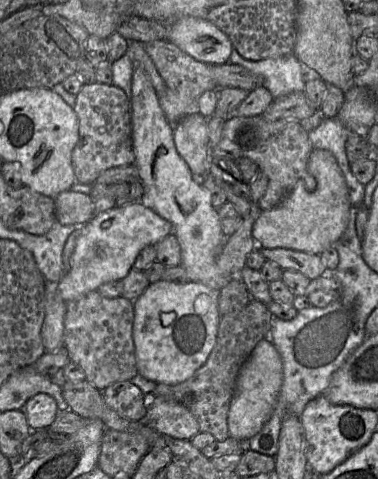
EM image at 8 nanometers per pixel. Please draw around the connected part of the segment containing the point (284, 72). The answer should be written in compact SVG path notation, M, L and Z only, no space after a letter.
M233 47L230 61L259 76L262 86L270 91L274 99L294 92L304 92L306 88L304 66L294 53L278 58L251 61L241 56Z

